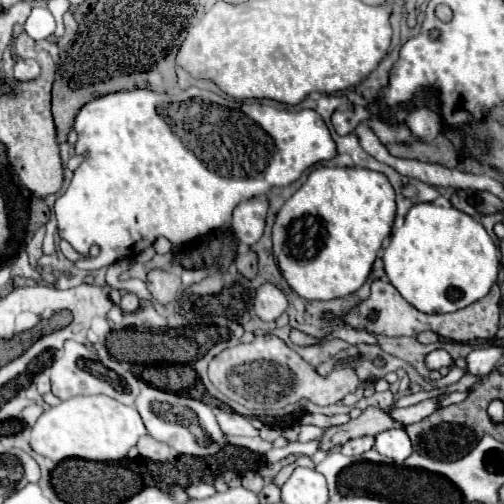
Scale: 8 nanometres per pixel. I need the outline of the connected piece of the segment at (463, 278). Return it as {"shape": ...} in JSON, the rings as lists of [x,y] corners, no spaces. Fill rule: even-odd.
{"shape":[[[430,202],[414,204],[402,228],[384,246],[384,270],[394,288],[420,312],[438,314],[466,308],[484,298],[498,278],[500,254],[492,236],[472,216]]]}

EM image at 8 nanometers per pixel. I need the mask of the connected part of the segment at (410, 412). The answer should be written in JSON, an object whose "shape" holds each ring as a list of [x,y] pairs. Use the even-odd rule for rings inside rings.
{"shape":[[[440,394],[440,396],[434,396],[434,398],[428,398],[424,402],[418,402],[414,406],[408,406],[408,408],[398,408],[398,410],[392,410],[392,416],[402,422],[404,426],[408,424],[414,424],[414,422],[420,422],[422,418],[430,416],[434,410],[436,410],[436,404],[446,398],[448,394]]]}

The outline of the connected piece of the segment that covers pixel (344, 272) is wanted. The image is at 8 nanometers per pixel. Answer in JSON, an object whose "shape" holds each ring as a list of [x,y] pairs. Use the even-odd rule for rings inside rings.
{"shape":[[[320,166],[314,168],[302,188],[294,192],[284,206],[280,208],[274,228],[274,260],[290,284],[290,288],[306,300],[334,300],[356,292],[368,278],[372,264],[388,238],[396,216],[394,188],[388,178],[376,170],[368,168],[338,168],[338,166]]]}

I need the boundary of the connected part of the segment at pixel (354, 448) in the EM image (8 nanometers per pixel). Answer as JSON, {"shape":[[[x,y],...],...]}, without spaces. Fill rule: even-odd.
{"shape":[[[365,436],[346,442],[346,444],[342,446],[342,452],[344,452],[344,454],[354,454],[354,457],[356,457],[369,451],[373,446],[374,437]]]}

